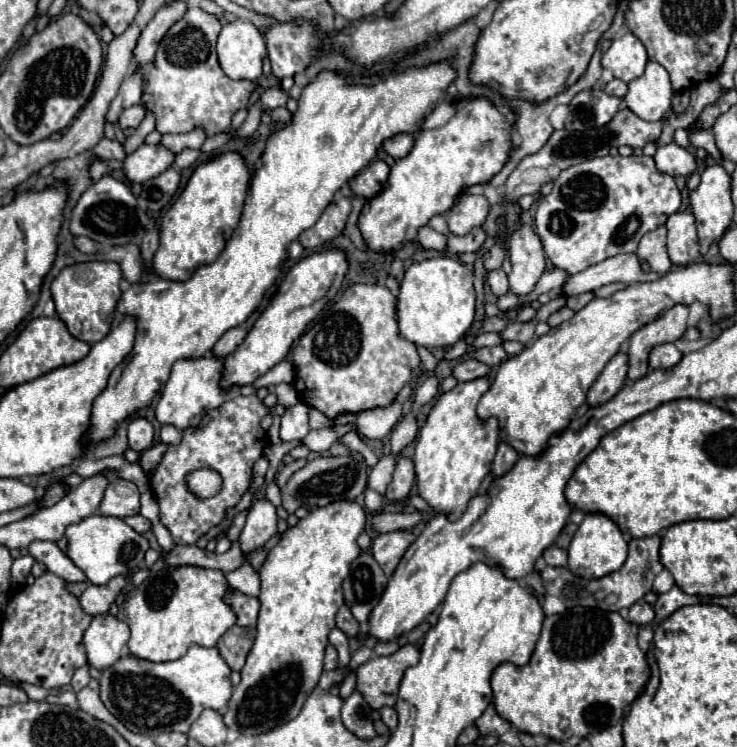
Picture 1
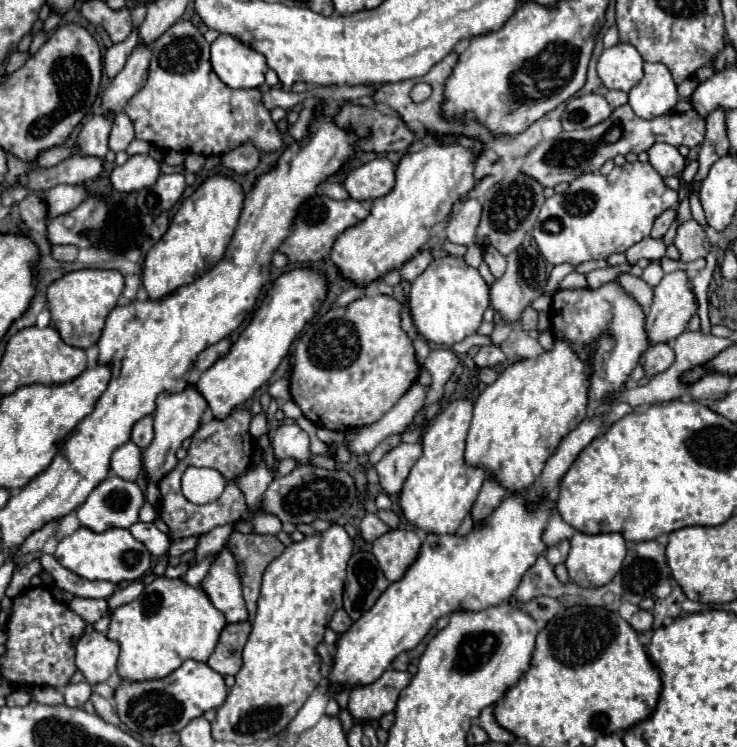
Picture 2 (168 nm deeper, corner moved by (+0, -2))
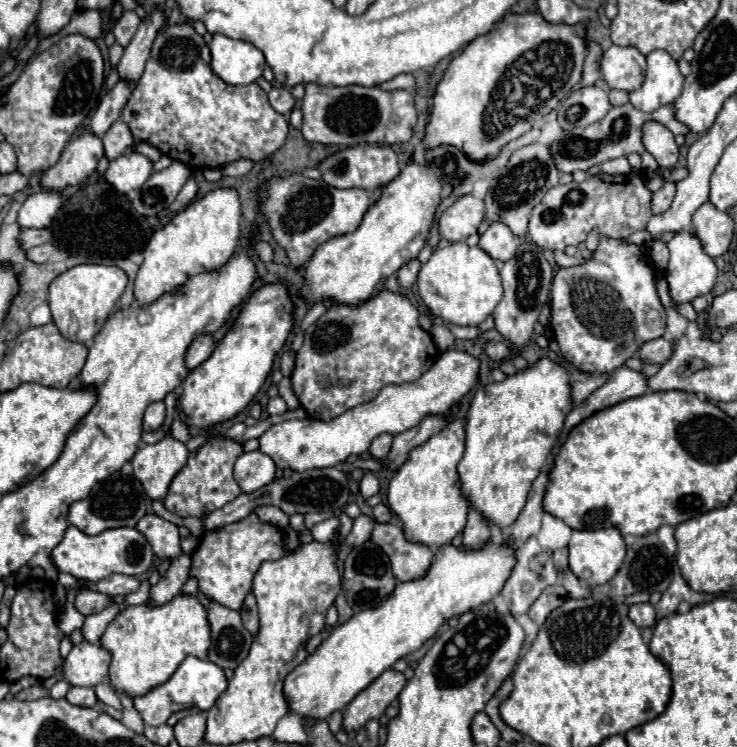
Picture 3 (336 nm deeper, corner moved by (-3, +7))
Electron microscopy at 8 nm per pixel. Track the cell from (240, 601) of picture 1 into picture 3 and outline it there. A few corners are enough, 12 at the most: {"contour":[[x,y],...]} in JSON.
{"contour":[[254,513],[204,533],[190,575],[238,611],[282,529]]}

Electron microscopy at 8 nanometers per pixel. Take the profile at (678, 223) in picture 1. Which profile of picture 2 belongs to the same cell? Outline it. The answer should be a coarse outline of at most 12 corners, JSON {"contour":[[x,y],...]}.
{"contour":[[693,218],[677,226],[681,262],[705,258],[707,234]]}

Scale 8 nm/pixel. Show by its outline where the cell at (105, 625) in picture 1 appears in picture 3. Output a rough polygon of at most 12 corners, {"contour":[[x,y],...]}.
{"contour":[[98,643],[74,645],[64,681],[94,687],[108,675],[110,655]]}

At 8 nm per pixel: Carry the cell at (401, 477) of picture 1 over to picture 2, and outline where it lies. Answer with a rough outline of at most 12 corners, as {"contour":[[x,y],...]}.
{"contour":[[399,444],[375,464],[381,488],[399,494],[421,444]]}

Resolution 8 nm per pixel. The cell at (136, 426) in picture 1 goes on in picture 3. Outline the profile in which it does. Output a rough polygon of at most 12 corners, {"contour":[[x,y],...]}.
{"contour":[[164,401],[148,405],[144,431],[156,431],[166,417]]}

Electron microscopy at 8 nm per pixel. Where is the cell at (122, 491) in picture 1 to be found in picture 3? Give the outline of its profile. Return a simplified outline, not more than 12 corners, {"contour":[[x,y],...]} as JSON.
{"contour":[[114,473],[68,509],[86,535],[136,527],[146,495],[132,475]]}

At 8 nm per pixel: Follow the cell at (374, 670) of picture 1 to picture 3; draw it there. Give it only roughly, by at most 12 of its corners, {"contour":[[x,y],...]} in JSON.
{"contour":[[384,671],[342,711],[344,729],[358,731],[384,715],[406,677]]}

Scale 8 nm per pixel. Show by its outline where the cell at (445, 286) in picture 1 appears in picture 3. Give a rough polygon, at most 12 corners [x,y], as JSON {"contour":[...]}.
{"contour":[[464,241],[418,275],[430,313],[478,325],[502,299],[496,261]]}

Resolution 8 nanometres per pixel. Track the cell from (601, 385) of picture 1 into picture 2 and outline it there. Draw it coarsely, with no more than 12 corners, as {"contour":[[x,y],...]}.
{"contour":[[617,282],[553,296],[555,336],[583,358],[589,398],[619,392],[649,348],[645,314]]}

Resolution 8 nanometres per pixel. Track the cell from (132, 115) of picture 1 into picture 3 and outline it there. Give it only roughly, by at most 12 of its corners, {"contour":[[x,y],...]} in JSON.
{"contour":[[124,121],[102,137],[104,155],[114,161],[134,139]]}

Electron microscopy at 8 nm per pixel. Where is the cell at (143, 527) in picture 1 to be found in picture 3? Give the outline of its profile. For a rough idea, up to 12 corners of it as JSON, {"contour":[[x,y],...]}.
{"contour":[[154,513],[136,529],[160,559],[176,559],[178,527]]}

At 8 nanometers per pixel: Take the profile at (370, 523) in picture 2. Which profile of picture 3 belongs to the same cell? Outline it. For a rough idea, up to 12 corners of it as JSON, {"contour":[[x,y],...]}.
{"contour":[[360,515],[346,537],[346,545],[358,547],[372,535],[374,519]]}

